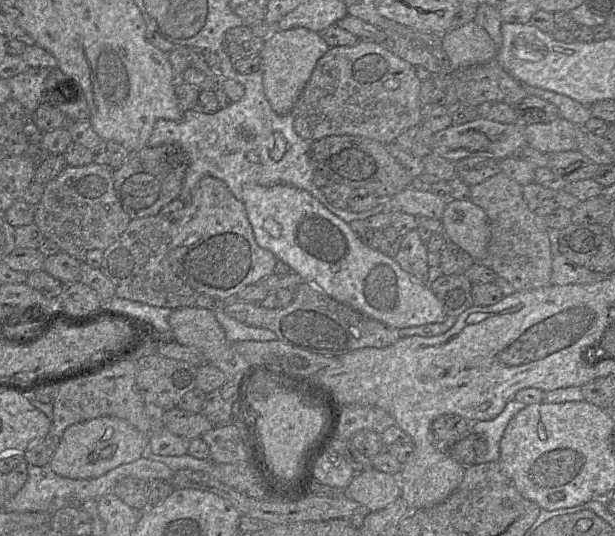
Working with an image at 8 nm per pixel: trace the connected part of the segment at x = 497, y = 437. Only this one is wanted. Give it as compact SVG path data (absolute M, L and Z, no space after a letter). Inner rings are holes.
M513 398L495 419L470 423L468 433L475 433L486 441L485 453L476 457L475 464L498 462L504 431L512 418L526 406Z

